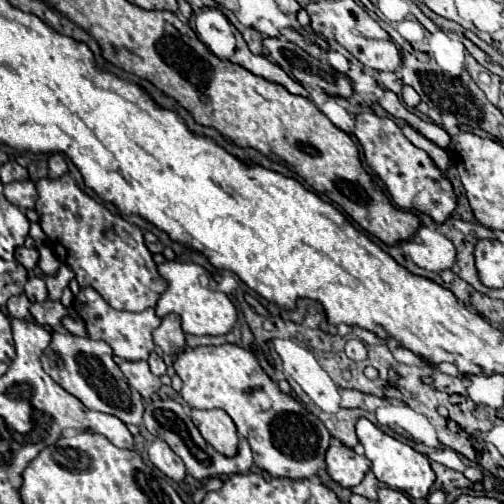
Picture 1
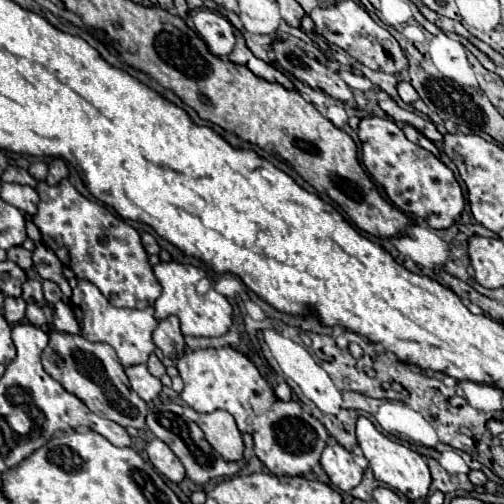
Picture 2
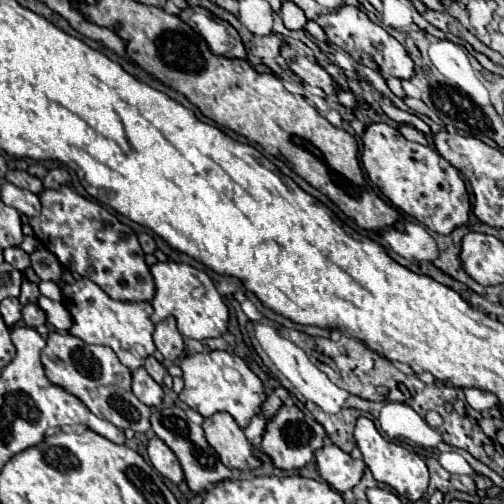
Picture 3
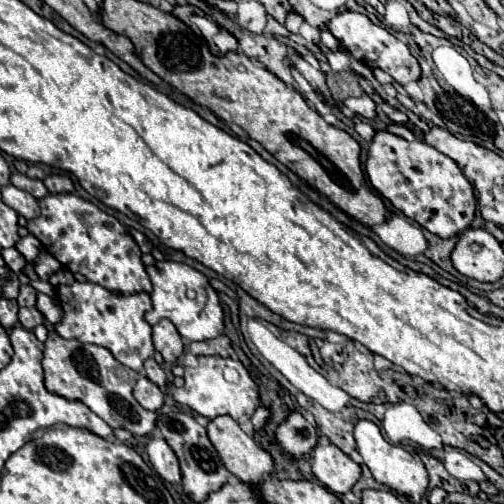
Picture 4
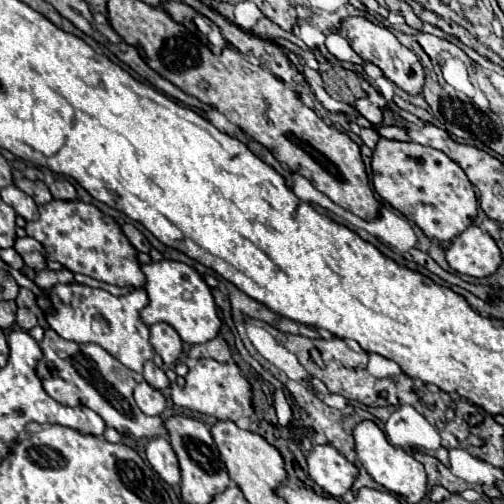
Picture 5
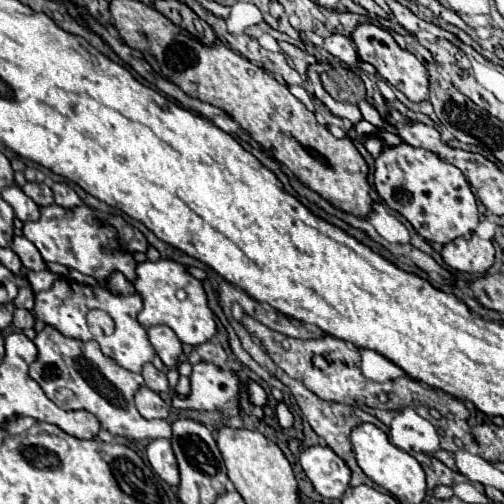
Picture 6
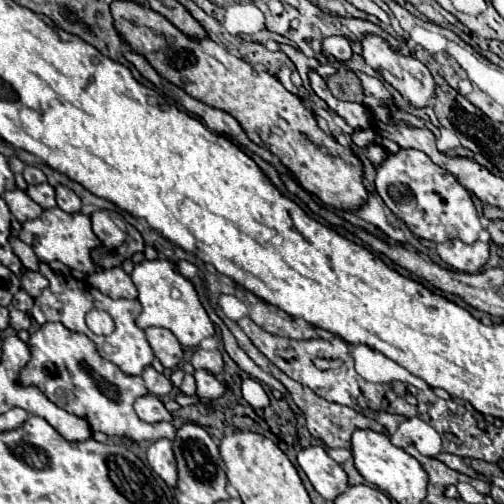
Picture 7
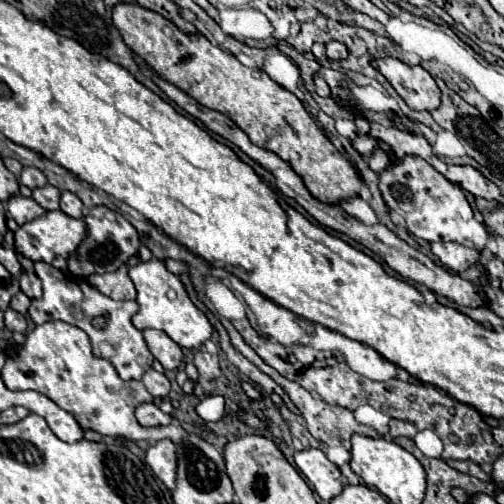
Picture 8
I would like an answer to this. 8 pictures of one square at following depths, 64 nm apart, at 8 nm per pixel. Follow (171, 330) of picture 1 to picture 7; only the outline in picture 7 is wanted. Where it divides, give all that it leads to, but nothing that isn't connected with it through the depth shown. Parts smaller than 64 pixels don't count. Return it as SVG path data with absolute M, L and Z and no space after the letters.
M146 328L144 332L150 348L154 350L154 356L162 362L164 368L174 370L182 358L182 346L176 336L166 328Z

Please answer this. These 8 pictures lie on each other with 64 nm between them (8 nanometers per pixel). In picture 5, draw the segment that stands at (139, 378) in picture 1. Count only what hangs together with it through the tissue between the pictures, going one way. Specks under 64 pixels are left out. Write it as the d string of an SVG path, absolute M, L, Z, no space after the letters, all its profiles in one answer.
M140 382L136 386L134 398L136 398L138 408L148 416L160 416L166 408L166 398L158 390L154 390L148 382Z

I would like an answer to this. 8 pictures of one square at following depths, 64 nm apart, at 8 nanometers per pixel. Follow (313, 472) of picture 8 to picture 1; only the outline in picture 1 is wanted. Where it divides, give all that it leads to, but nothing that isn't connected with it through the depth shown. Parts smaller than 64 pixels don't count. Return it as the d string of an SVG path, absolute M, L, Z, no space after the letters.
M336 442L330 444L326 452L326 470L330 478L342 488L354 488L370 470L370 460L366 456L358 456L352 448Z

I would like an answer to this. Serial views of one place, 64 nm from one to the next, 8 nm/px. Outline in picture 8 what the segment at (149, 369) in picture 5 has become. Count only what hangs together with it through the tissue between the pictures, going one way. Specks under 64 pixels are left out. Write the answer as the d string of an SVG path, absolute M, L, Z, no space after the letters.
M150 368L144 376L142 376L142 384L146 386L146 390L154 396L154 398L166 398L170 392L170 382L164 374L156 372L154 368Z

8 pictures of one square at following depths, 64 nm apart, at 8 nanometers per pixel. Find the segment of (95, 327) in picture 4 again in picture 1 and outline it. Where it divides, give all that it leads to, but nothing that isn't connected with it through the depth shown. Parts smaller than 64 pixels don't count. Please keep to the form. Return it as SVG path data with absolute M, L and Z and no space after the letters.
M86 286L80 288L80 292L74 296L72 308L76 308L76 314L84 320L86 332L90 340L104 340L112 346L114 354L122 360L146 360L148 354L154 350L152 330L160 326L160 318L156 316L154 308L146 308L144 312L126 312L112 308L94 288Z

